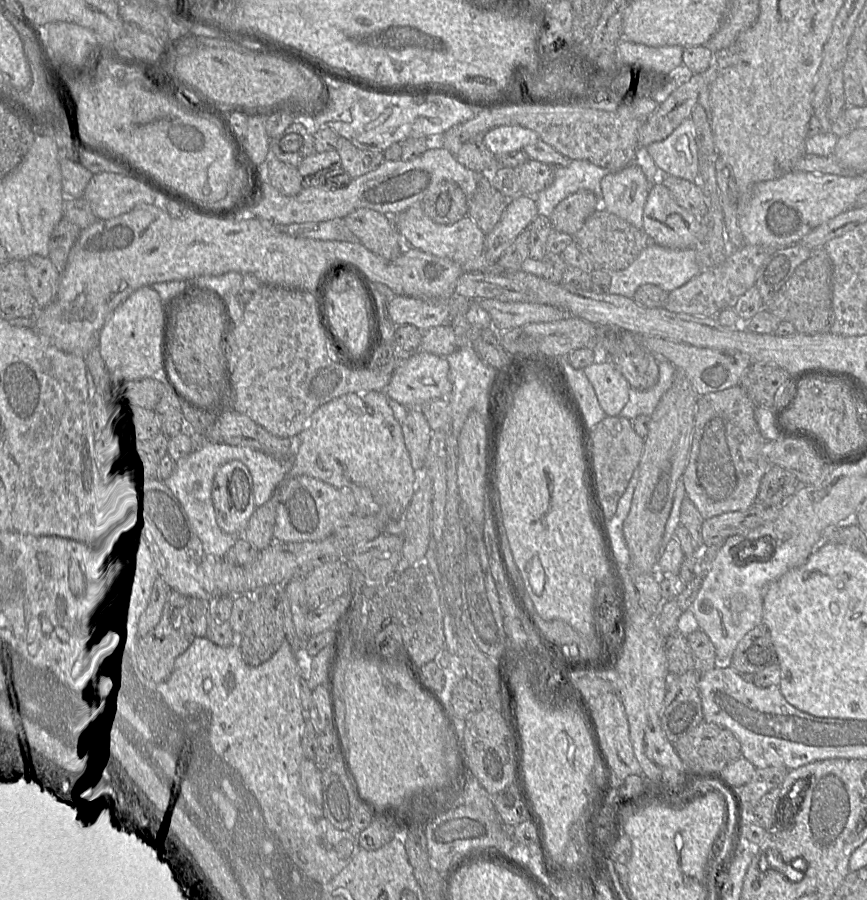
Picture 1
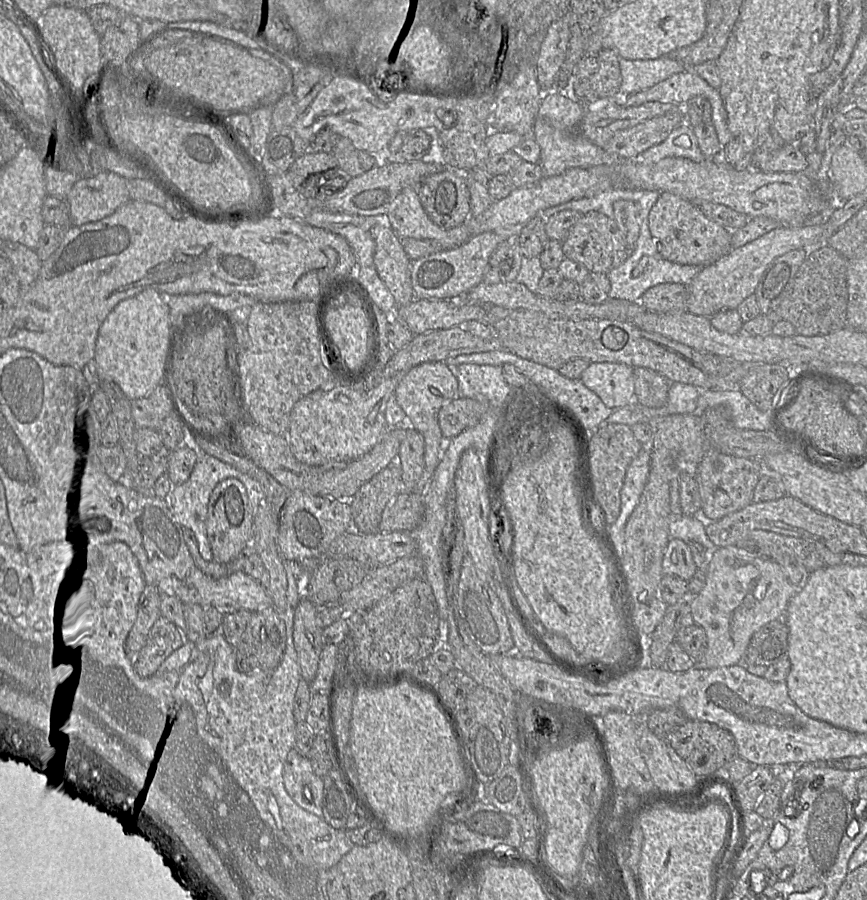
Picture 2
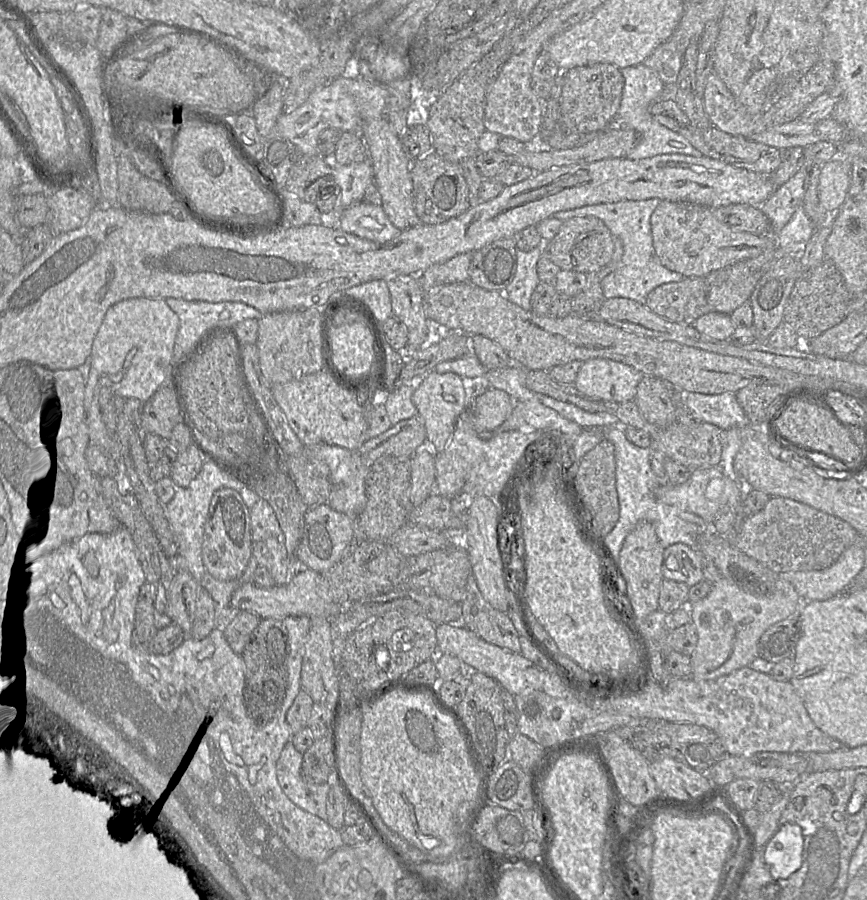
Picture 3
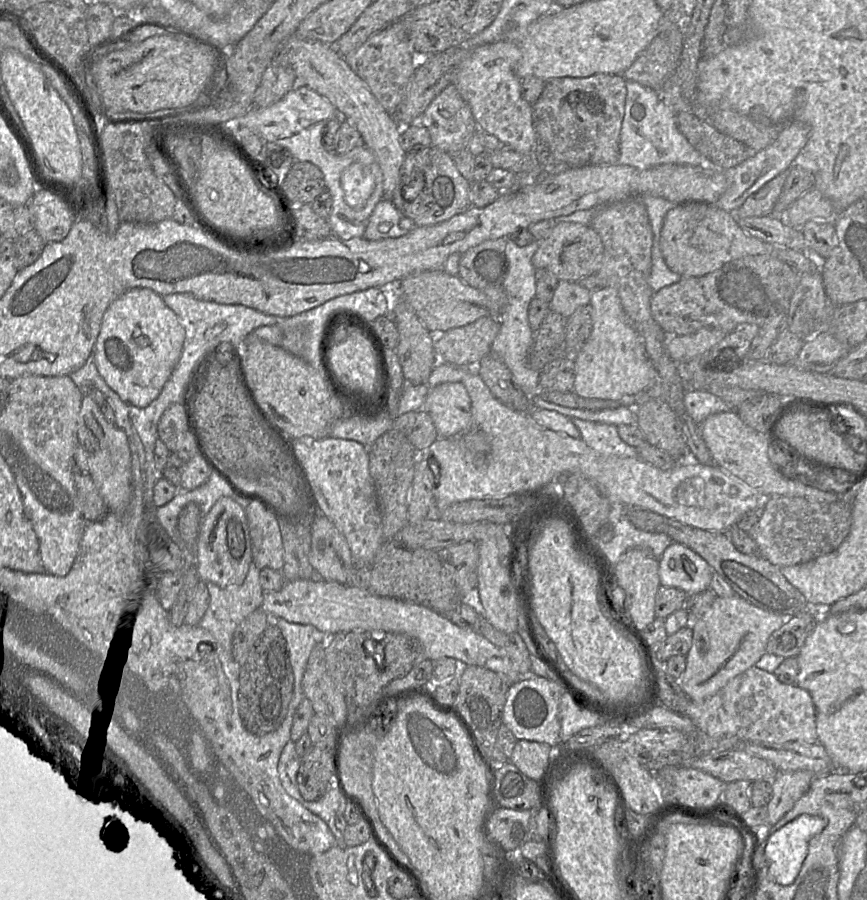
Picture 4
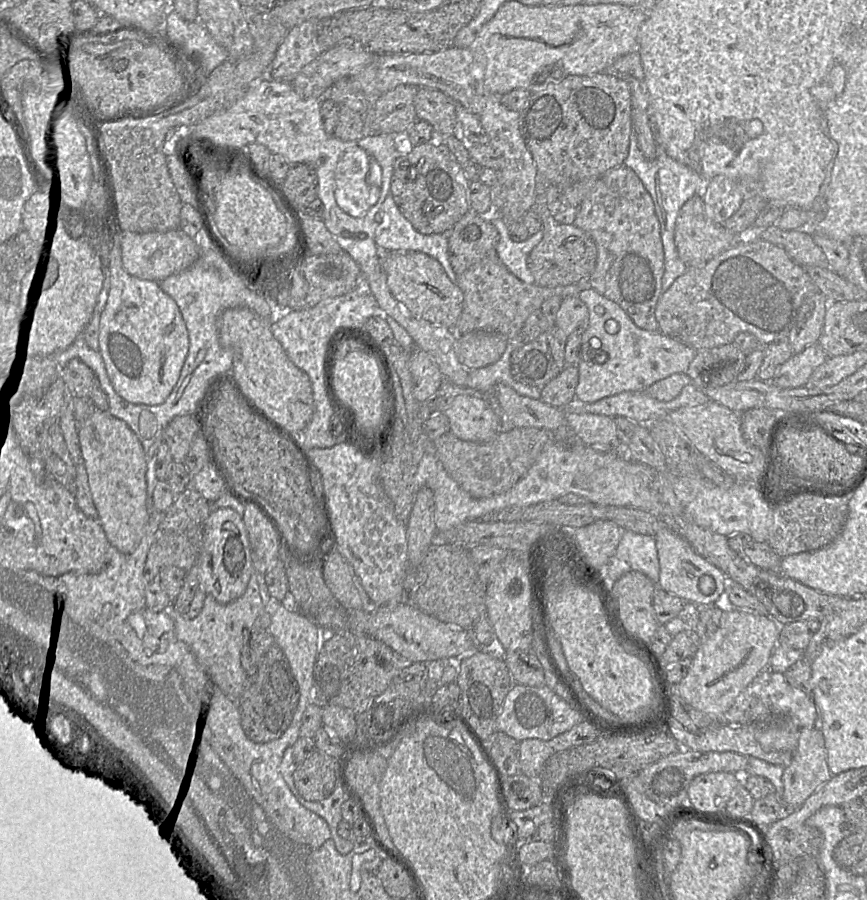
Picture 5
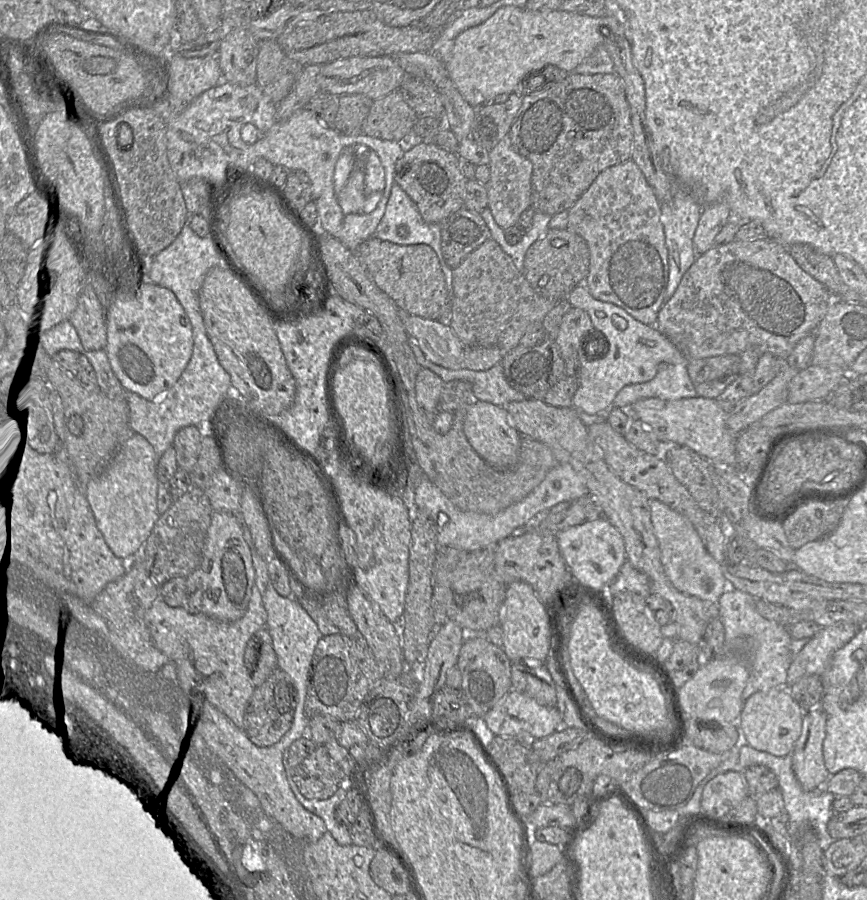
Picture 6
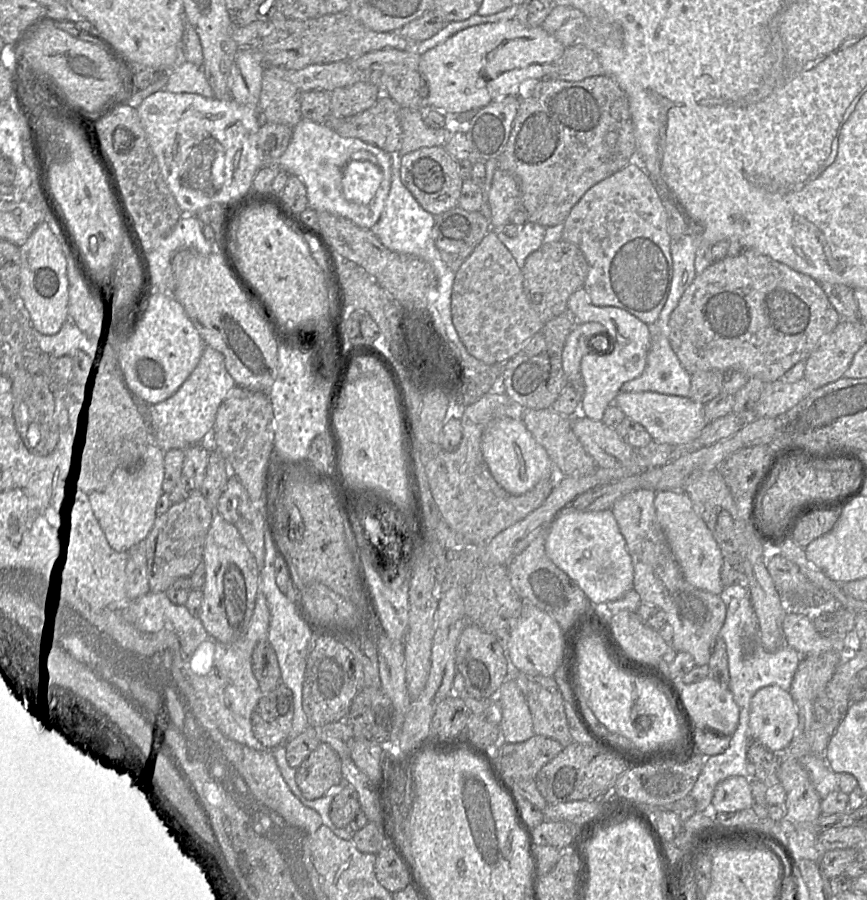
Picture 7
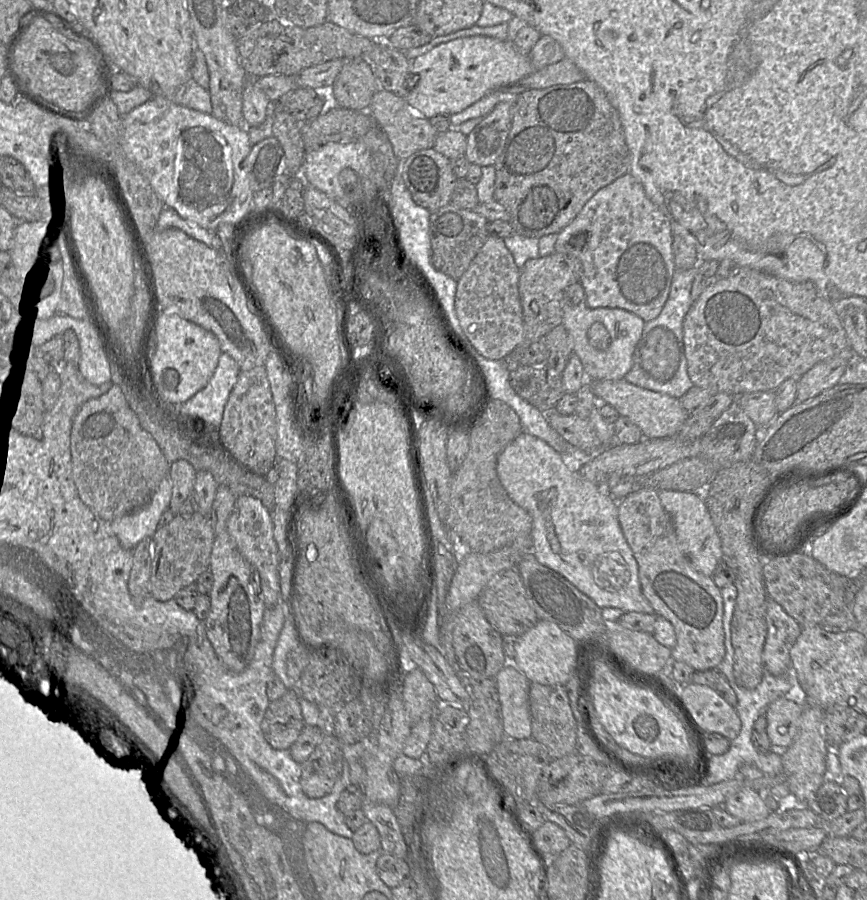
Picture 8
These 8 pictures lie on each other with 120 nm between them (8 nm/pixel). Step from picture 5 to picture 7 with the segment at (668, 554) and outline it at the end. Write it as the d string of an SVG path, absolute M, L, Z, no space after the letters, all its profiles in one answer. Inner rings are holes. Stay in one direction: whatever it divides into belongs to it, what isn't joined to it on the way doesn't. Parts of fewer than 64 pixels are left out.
M683 491L656 492L654 505L658 522L666 536L672 553L681 568L685 579L692 586L700 590L704 590L715 595L720 595L724 589L724 585L721 581L723 555L711 531L694 510L690 497Z

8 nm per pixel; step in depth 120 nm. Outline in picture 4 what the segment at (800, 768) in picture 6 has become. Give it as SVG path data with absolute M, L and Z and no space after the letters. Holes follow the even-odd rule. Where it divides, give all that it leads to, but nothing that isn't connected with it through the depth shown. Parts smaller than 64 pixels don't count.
M811 771L779 772L772 779L772 796L767 803L767 827L774 826L807 792L816 777Z

